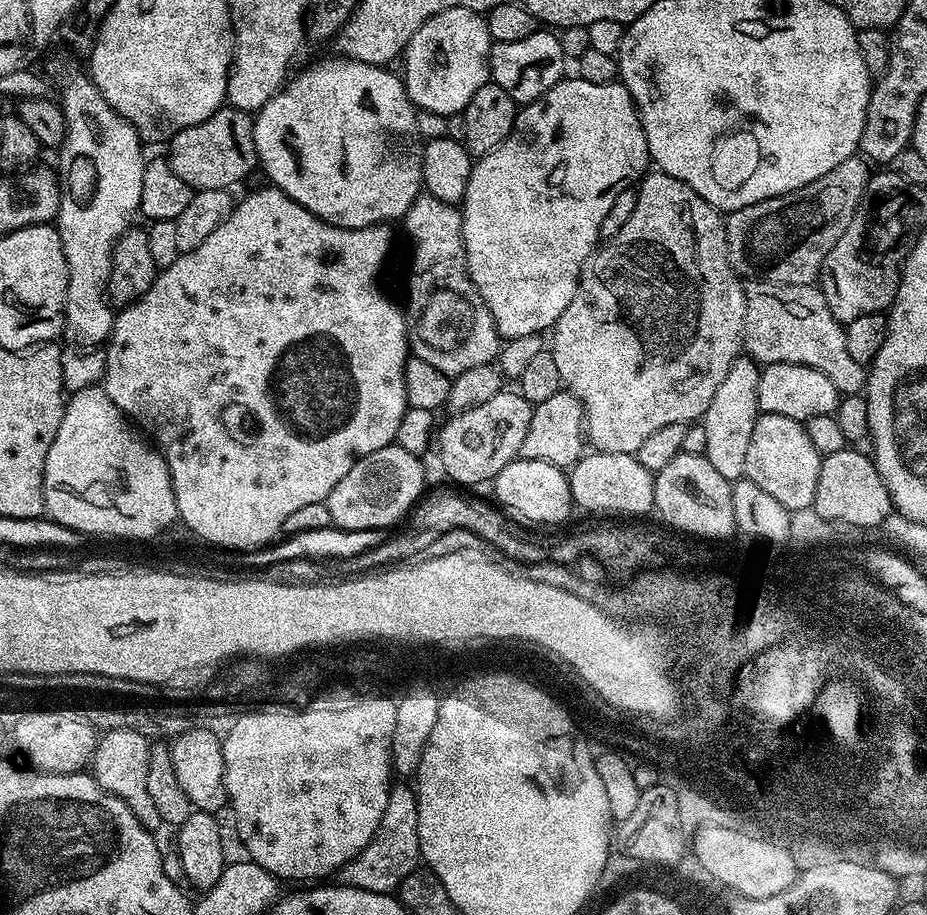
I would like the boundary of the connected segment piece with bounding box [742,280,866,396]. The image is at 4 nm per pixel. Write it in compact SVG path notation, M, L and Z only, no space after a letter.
M763 280L747 281L744 289L746 318L744 319L743 351L757 365L797 364L822 370L844 396L855 396L866 388L865 365L850 358L846 350L845 325L830 314L826 298L812 284L766 284Z

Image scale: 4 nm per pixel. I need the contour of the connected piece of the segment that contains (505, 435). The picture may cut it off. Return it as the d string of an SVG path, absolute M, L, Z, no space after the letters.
M502 390L478 406L451 415L444 429L439 429L440 464L444 472L453 480L453 485L484 484L495 481L497 474L520 455L522 442L526 442L526 432L530 430L532 403L519 391Z

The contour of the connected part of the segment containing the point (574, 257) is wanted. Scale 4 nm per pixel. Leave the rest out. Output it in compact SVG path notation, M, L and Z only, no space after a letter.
M561 78L554 87L546 90L546 94L532 104L525 104L517 111L516 127L490 154L479 157L472 165L470 182L466 184L466 194L462 201L461 240L464 241L464 256L468 260L468 273L472 279L472 285L492 315L492 323L501 337L513 340L523 336L535 336L551 329L556 320L570 306L574 298L576 288L580 284L580 271L588 257L596 251L598 241L601 239L600 231L606 214L610 214L610 206L614 206L618 194L622 194L627 188L633 187L649 171L650 157L646 146L646 134L642 130L640 116L636 113L636 104L630 98L626 86L619 82L611 84L599 84L598 82L586 82L579 78Z

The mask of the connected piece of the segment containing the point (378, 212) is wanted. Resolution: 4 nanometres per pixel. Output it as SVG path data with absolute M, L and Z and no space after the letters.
M338 58L332 62L326 62L310 69L304 76L297 80L289 79L281 87L275 96L262 106L260 111L255 113L252 121L254 130L254 146L256 147L256 158L259 167L264 168L264 172L269 176L271 183L287 194L294 202L298 202L306 210L310 210L319 220L324 220L327 224L333 224L345 230L353 228L375 228L387 225L388 220L399 221L405 217L410 210L411 204L422 192L424 175L422 174L422 151L421 141L416 141L416 116L417 109L414 107L408 92L404 88L404 81L399 75L396 76L387 67L379 64L366 64L357 60Z

